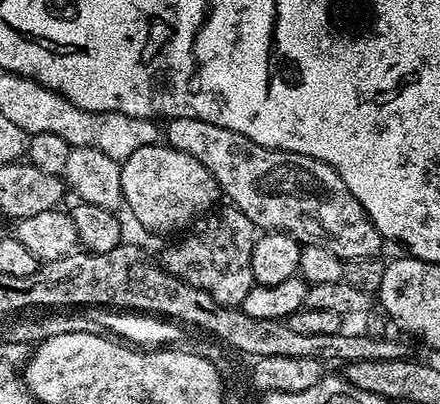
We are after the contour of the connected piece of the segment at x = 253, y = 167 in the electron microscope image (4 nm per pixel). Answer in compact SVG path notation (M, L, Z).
M174 117L168 122L169 130L165 129L163 133L164 140L172 149L183 151L187 155L191 155L195 159L199 159L199 163L203 163L203 167L207 167L207 171L211 171L211 175L217 181L217 188L222 194L227 196L228 204L235 206L239 211L243 211L243 215L247 215L247 219L251 219L251 223L256 225L258 230L268 231L270 233L286 233L291 235L295 240L300 241L302 245L318 245L319 247L327 247L327 251L331 251L333 255L340 261L358 261L364 257L377 257L380 254L383 238L381 232L375 227L375 223L367 215L367 211L359 203L359 199L355 199L355 195L351 195L351 191L347 187L347 183L343 183L343 179L334 169L327 163L323 163L314 157L308 157L302 153L288 153L286 149L268 149L259 143L255 143L251 139L247 139L243 134L231 131L227 127L219 127L215 123L207 123L200 119L187 119L186 117Z

